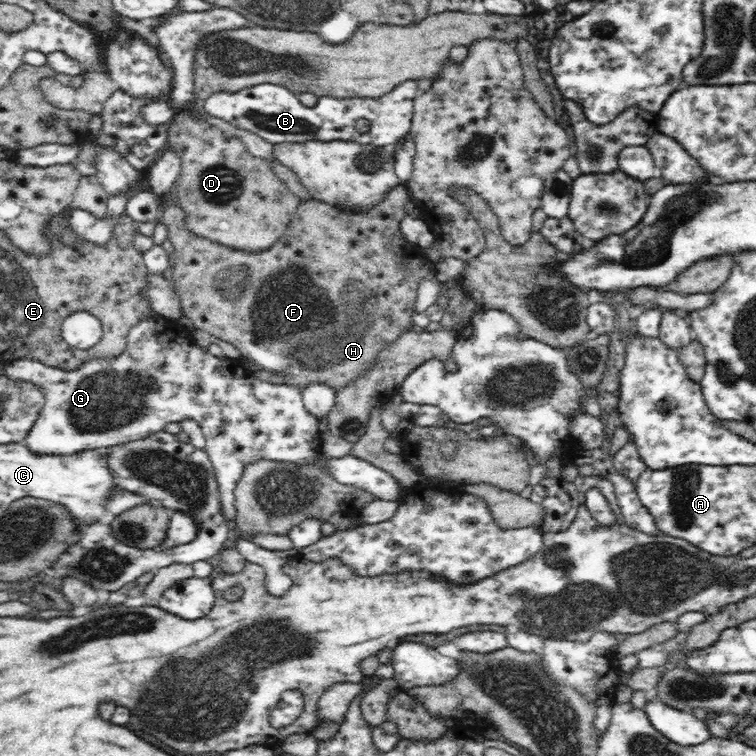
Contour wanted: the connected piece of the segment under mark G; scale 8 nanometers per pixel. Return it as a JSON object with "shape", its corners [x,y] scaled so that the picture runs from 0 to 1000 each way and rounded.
{"shape":[[[205,413],[173,434],[167,460],[156,471],[116,474],[97,491],[28,474],[5,483],[4,495],[16,503],[44,505],[58,520],[60,537],[32,583],[42,601],[101,601],[106,595],[142,594],[196,579],[198,574],[214,571],[228,558],[257,556],[272,579],[270,594],[283,618],[292,675],[307,696],[312,683],[308,648],[325,616],[341,607],[403,616],[415,612],[418,602],[425,601],[423,556],[402,538],[397,511],[357,507],[327,491],[316,475],[270,467],[254,448],[254,439],[238,430],[237,423],[218,422]]]}

